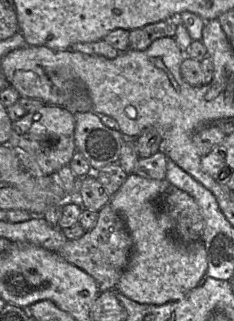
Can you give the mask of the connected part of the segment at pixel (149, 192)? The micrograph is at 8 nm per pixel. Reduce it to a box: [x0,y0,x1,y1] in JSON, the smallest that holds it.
[109,174,208,305]

